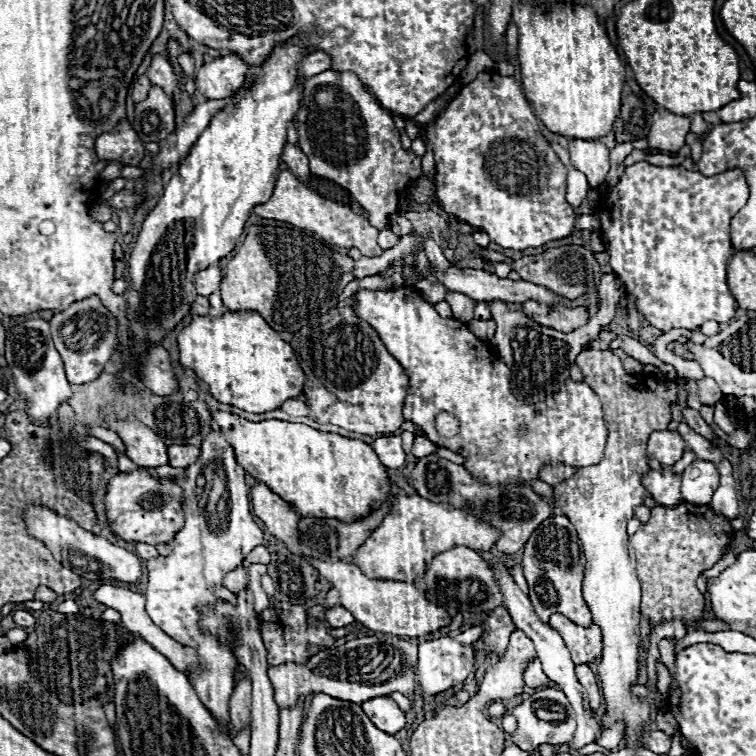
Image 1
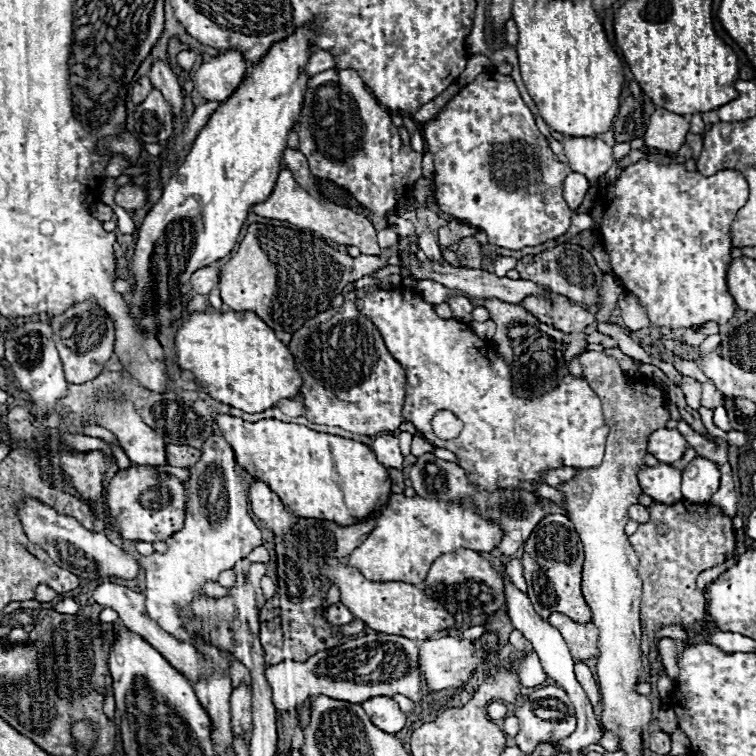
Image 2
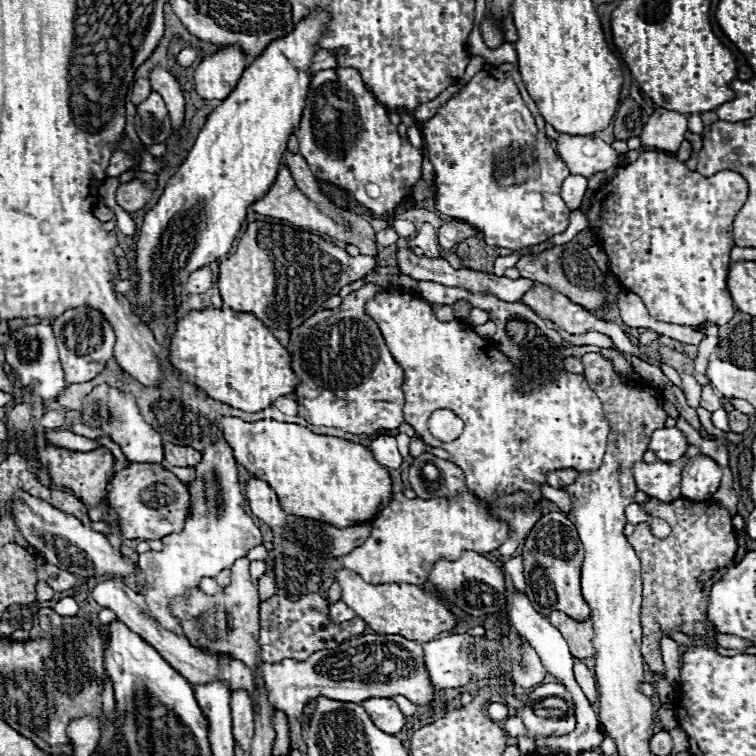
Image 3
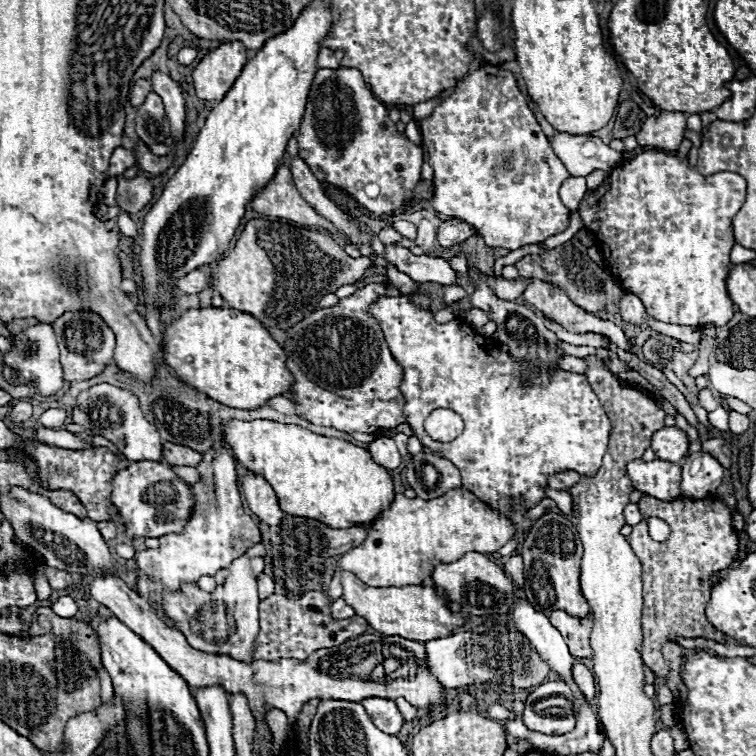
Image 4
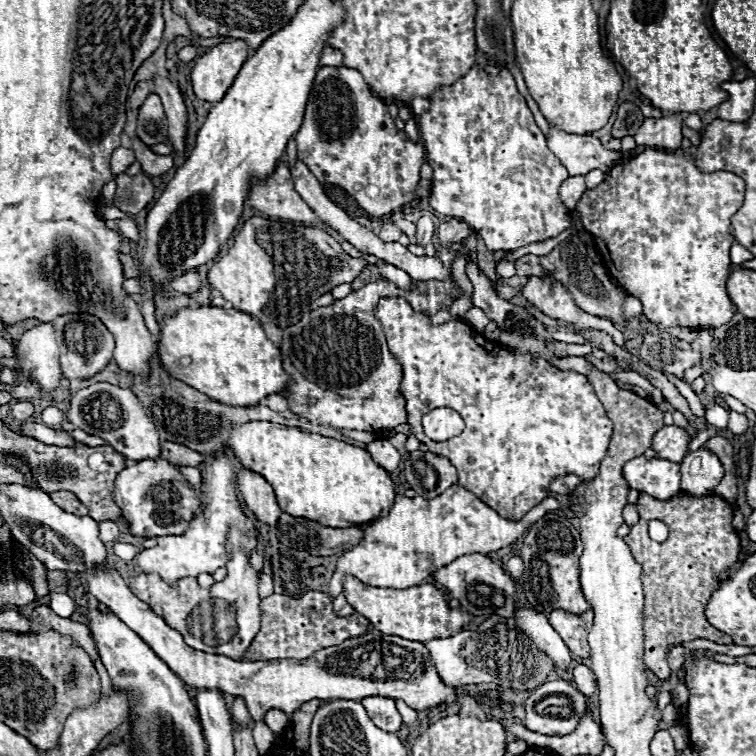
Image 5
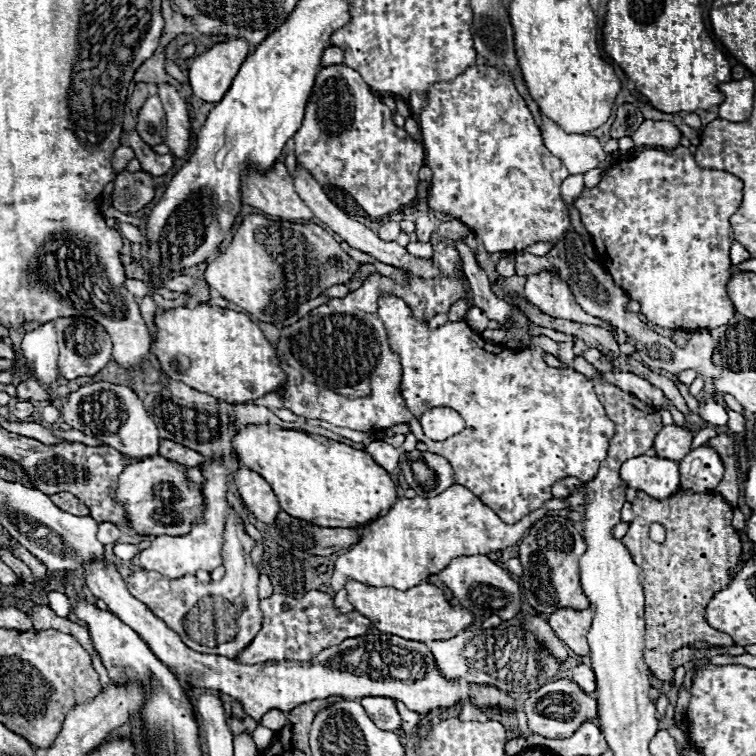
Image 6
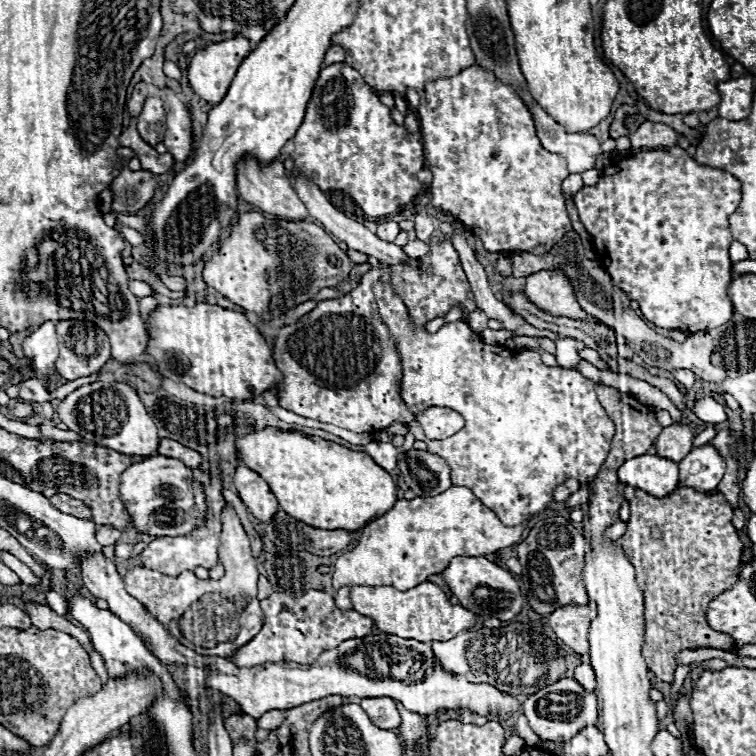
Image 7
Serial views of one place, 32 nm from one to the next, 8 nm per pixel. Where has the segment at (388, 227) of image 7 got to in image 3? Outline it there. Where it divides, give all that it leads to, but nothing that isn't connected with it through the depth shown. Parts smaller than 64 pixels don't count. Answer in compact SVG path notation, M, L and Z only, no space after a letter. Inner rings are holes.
M384 228L384 230L380 230L376 236L378 236L378 244L382 244L384 248L398 242L398 234L396 234L392 228Z

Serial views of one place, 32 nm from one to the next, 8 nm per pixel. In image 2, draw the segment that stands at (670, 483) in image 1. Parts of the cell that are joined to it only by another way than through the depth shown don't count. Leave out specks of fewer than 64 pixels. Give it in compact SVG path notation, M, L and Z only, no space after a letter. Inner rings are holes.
M658 464L654 468L646 466L638 472L638 482L644 494L652 496L660 504L676 504L682 500L680 494L680 472L674 466Z

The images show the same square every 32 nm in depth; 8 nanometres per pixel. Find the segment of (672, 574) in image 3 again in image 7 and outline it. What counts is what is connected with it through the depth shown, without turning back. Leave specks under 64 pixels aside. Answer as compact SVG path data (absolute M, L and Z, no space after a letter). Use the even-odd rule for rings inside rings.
M678 484L678 488L668 494L666 498L654 498L646 494L644 490L636 490L636 496L630 500L630 512L632 518L628 520L626 534L618 540L618 544L624 548L626 556L636 568L636 580L638 586L644 590L644 620L646 620L646 634L644 634L644 648L642 654L646 658L646 664L650 672L664 682L674 680L674 668L676 668L676 656L680 650L700 650L700 648L722 648L730 650L736 646L732 636L724 632L716 632L706 622L706 608L708 604L724 590L732 588L736 584L736 568L740 566L742 556L742 542L736 534L736 528L732 526L732 508L722 498L722 494L716 492L692 492L692 488L684 488ZM652 528L662 528L662 540L652 538Z

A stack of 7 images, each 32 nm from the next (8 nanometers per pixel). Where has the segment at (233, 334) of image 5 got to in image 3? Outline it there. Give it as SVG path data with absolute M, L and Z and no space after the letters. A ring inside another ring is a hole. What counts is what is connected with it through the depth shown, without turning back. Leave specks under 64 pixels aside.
M192 310L172 332L170 352L170 362L182 374L188 374L188 382L196 384L210 398L244 412L260 412L272 406L276 398L292 396L300 384L290 366L288 350L250 312Z

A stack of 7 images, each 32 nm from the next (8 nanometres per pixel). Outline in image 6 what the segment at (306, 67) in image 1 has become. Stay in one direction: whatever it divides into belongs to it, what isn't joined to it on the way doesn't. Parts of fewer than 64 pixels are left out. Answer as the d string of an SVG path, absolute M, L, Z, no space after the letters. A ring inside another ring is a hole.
M336 46L326 48L324 54L322 54L322 66L336 66L342 60L344 60L344 52L340 48L336 48Z

